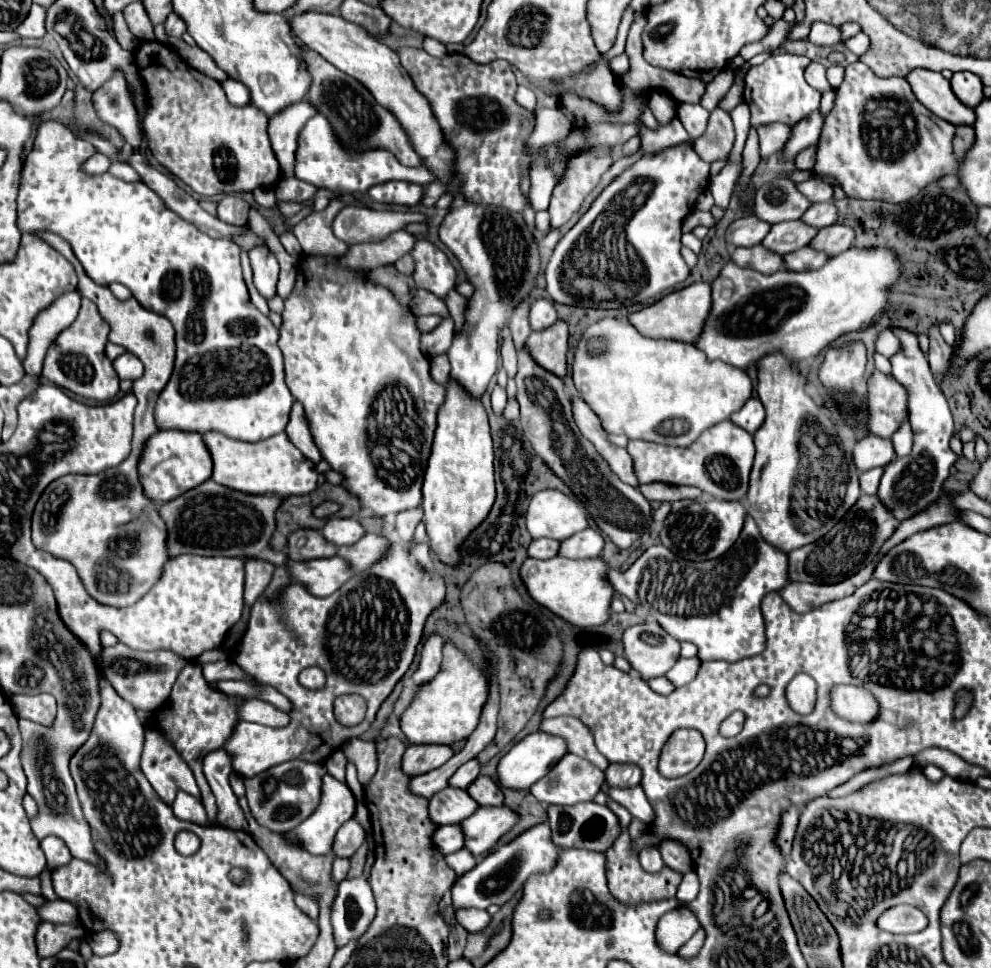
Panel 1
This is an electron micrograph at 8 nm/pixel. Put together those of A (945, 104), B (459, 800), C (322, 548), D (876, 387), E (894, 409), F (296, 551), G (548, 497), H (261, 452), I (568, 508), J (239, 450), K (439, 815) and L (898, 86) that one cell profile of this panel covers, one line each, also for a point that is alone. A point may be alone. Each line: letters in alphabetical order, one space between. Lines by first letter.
A
B K
C F
D E
G I
H J
L

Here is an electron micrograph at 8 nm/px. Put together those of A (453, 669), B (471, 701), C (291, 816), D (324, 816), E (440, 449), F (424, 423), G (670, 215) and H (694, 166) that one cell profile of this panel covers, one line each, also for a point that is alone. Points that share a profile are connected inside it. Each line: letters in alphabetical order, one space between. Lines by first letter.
A B
C
D
E
F
G H

